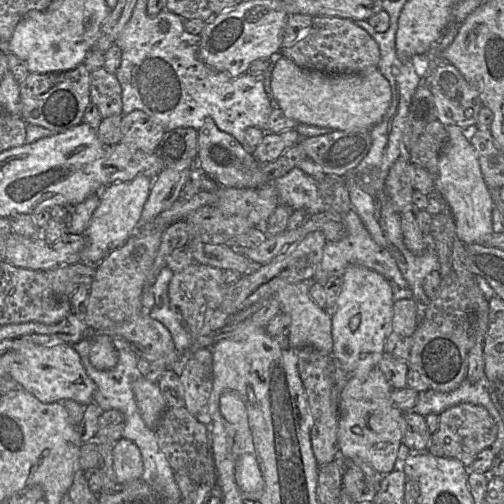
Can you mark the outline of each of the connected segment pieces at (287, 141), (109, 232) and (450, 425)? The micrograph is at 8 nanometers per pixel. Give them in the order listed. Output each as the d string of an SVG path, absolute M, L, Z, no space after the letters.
M295 128L279 133L265 133L262 141L253 148L251 154L260 164L272 162L287 149L298 144L301 138Z
M138 174L132 180L104 187L99 194L100 203L82 235L85 247L80 253L80 262L87 266L98 266L113 250L122 247L132 235L140 219L145 202L150 194L153 180Z
M459 403L440 414L438 429L432 435L427 451L437 457L458 459L465 467L470 467L476 455L493 444L497 433L497 425L486 408Z

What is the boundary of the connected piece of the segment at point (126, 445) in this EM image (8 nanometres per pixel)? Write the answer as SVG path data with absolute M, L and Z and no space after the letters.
M120 438L113 444L113 468L118 483L140 479L143 460L138 446L129 439Z

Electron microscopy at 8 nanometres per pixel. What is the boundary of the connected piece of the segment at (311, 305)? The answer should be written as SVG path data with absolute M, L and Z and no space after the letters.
M310 282L287 283L273 297L278 300L281 312L291 318L288 340L293 348L312 346L332 354L332 316L310 297Z

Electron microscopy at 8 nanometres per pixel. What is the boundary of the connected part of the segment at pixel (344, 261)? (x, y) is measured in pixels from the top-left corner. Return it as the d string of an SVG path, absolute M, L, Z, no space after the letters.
M354 209L350 210L344 216L343 222L346 226L346 235L336 242L327 241L324 246L321 262L312 281L324 285L331 277L342 277L348 266L360 265L378 272L389 282L394 302L401 299L412 299L412 290L398 268L395 259L386 249L379 246L372 239L357 212Z

